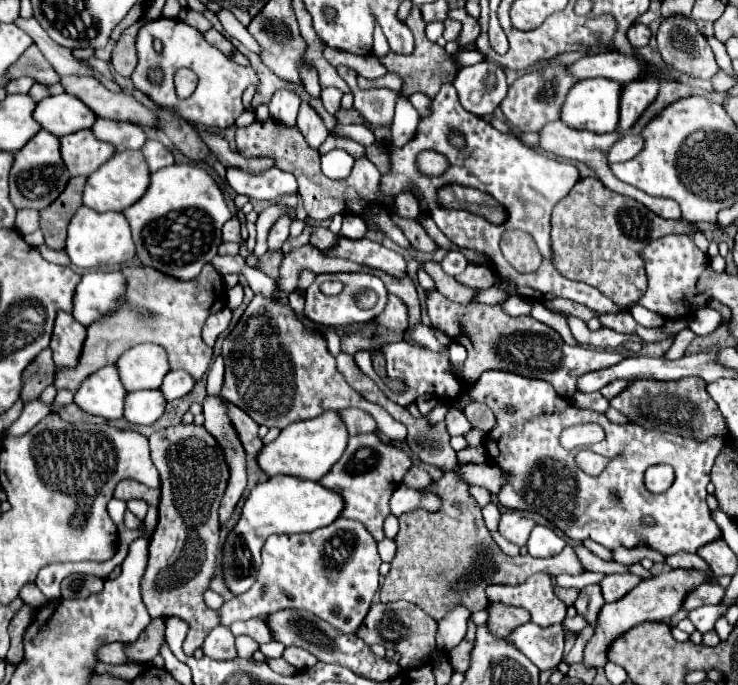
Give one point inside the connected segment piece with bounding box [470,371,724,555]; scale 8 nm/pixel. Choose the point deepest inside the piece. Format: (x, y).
(609, 508)

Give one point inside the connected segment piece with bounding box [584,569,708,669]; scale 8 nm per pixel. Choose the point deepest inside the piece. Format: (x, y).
(658, 598)

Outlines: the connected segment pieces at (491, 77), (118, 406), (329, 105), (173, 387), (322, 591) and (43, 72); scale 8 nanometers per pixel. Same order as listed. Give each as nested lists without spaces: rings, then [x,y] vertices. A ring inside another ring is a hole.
[[[482,61],[476,65],[478,69],[460,69],[456,77],[456,87],[460,89],[460,103],[466,111],[484,117],[490,115],[500,101],[506,97],[508,85],[506,85],[506,75],[504,69],[498,63],[492,61]],[[472,89],[478,89],[478,103],[472,103]]]
[[[108,365],[92,373],[76,391],[74,403],[90,415],[106,417],[108,421],[124,415],[126,389],[120,383],[116,365]]]
[[[324,87],[324,89],[322,89],[320,99],[322,99],[322,103],[324,103],[326,111],[328,111],[330,115],[334,115],[334,111],[338,111],[338,107],[340,107],[342,91],[340,91],[340,89],[336,89],[336,87]]]
[[[170,371],[166,377],[164,377],[164,383],[160,389],[164,389],[164,397],[166,401],[174,401],[174,399],[180,399],[184,395],[188,395],[194,387],[194,379],[190,373],[186,371]]]
[[[336,519],[332,525],[316,529],[312,533],[292,533],[292,535],[270,535],[262,547],[262,567],[258,571],[258,577],[254,585],[242,593],[224,603],[218,611],[226,627],[230,627],[238,619],[254,619],[264,617],[272,611],[280,609],[306,609],[330,623],[332,627],[338,627],[340,631],[354,633],[356,627],[360,627],[360,619],[370,609],[372,597],[378,589],[378,569],[380,569],[380,555],[376,549],[376,539],[370,535],[370,531],[354,519]]]
[[[36,45],[28,47],[28,51],[18,59],[16,67],[12,67],[12,71],[8,71],[8,75],[12,75],[12,79],[22,77],[22,75],[30,75],[40,83],[58,83],[60,75],[52,69],[52,65],[44,59],[44,55],[40,53],[40,49]]]

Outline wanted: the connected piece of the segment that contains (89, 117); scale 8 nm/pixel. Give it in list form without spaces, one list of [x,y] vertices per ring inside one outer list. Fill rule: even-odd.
[[[62,93],[42,99],[34,111],[34,119],[42,125],[42,129],[64,137],[80,129],[90,129],[96,121],[96,113],[92,113],[78,97]]]

